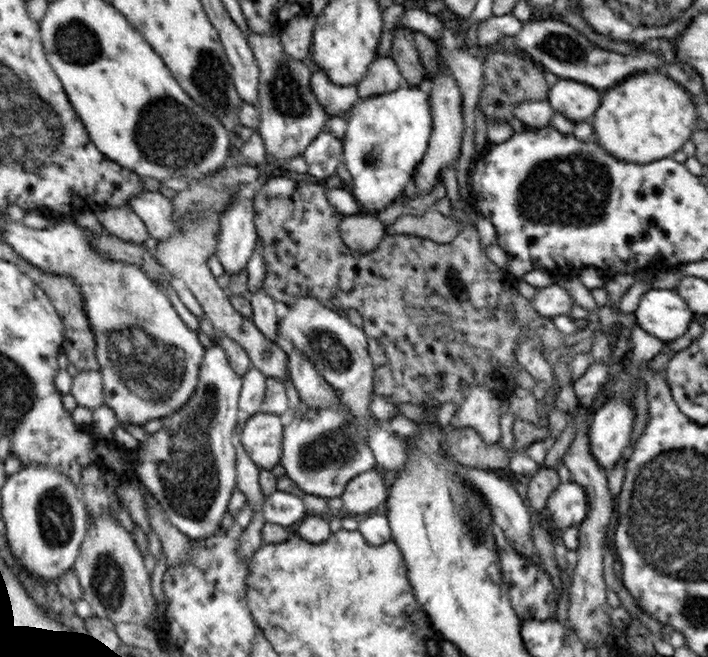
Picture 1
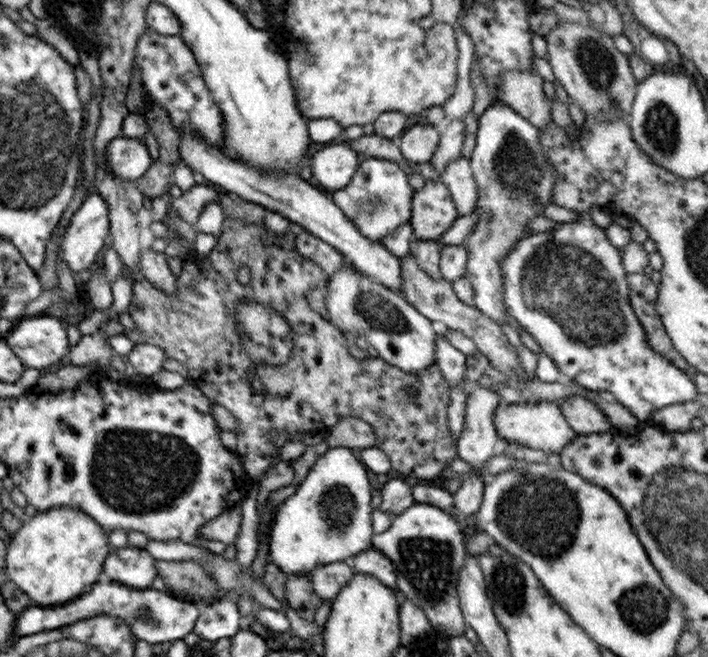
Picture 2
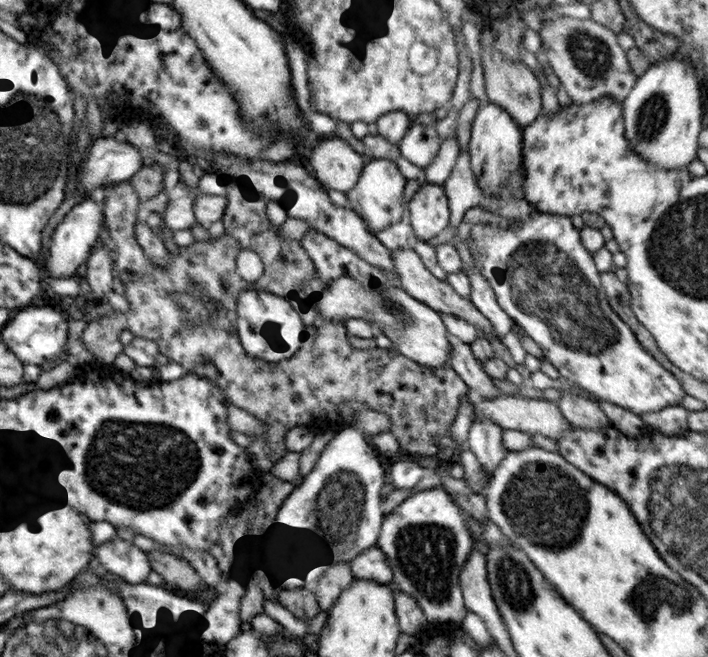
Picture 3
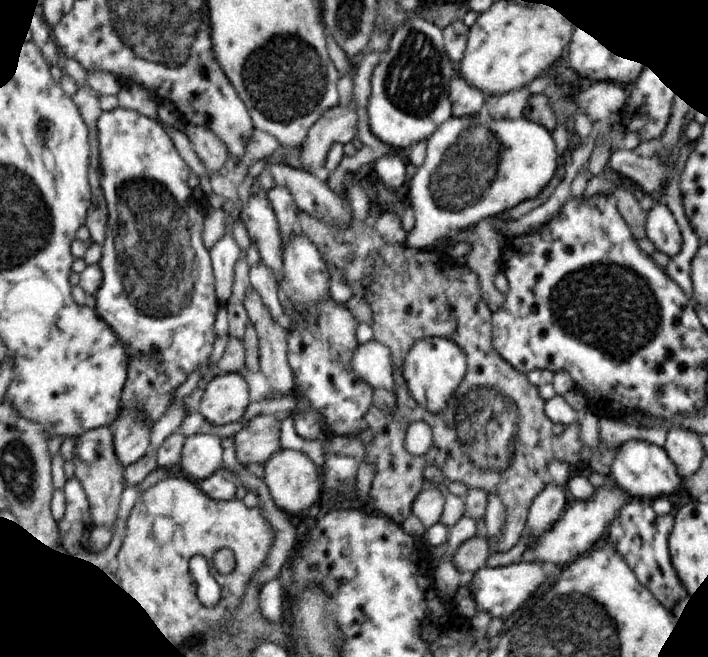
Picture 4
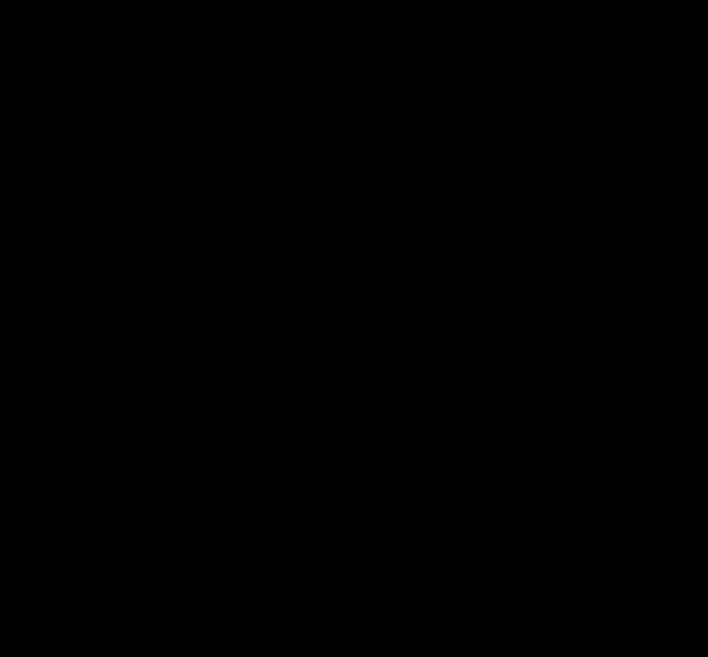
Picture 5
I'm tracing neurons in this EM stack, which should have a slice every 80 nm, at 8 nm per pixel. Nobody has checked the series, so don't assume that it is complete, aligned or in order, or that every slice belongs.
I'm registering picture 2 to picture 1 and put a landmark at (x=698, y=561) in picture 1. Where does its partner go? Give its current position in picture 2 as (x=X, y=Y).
(x=4, y=96)

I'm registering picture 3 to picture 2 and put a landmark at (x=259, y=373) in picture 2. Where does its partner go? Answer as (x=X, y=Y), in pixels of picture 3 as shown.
(x=263, y=364)

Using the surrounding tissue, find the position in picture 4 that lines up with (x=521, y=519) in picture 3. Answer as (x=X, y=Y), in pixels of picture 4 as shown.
(x=315, y=75)

